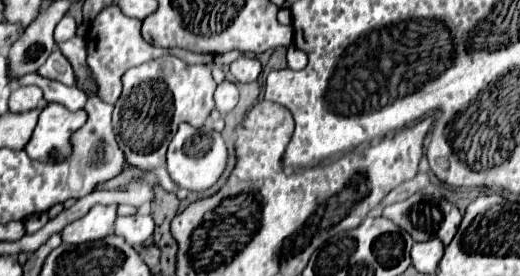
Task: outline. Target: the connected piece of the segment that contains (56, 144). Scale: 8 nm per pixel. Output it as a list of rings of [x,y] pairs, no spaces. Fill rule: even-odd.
[[[47,103],[39,113],[39,123],[25,147],[35,161],[57,163],[65,161],[71,151],[71,135],[87,121],[85,109],[69,111],[59,103]]]

